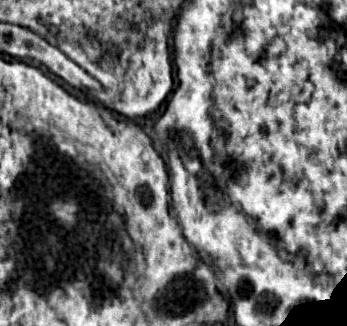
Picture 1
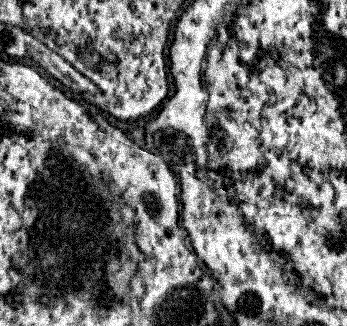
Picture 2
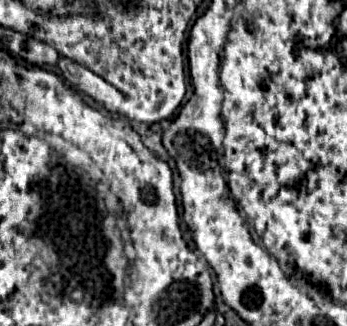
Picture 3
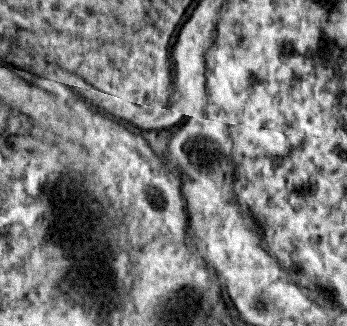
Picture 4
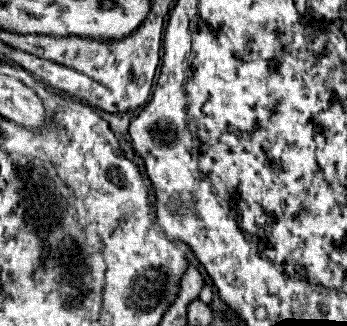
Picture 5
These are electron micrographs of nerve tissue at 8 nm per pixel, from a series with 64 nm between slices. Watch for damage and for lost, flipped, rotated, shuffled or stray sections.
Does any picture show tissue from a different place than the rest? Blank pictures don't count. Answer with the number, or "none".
none

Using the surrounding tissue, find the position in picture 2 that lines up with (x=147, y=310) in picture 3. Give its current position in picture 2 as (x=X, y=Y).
(x=141, y=314)

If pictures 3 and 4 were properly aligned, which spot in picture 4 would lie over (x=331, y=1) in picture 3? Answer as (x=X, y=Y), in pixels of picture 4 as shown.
(x=319, y=5)

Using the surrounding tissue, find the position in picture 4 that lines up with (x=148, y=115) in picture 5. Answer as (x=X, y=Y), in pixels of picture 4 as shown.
(x=185, y=133)

